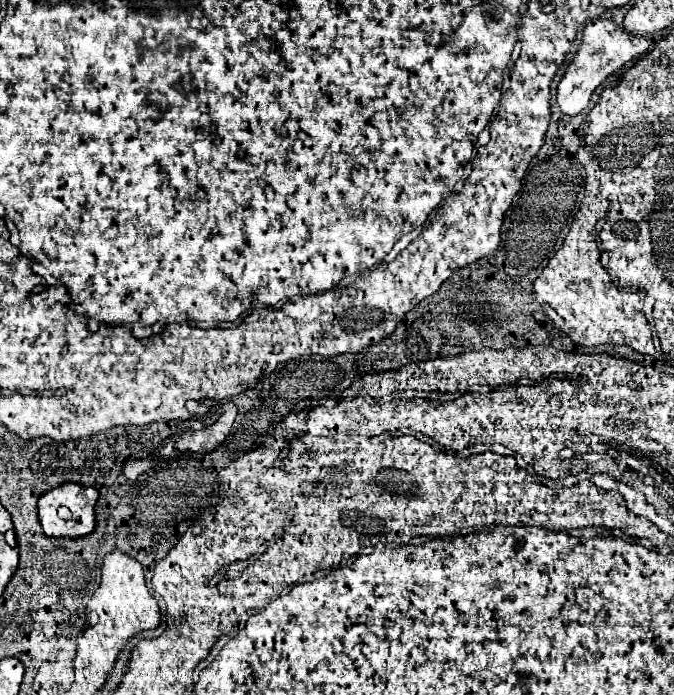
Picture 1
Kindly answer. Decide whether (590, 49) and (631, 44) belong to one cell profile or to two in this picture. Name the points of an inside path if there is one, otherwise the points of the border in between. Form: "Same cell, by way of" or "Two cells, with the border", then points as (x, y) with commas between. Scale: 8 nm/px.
Same cell, by way of (609, 42)

